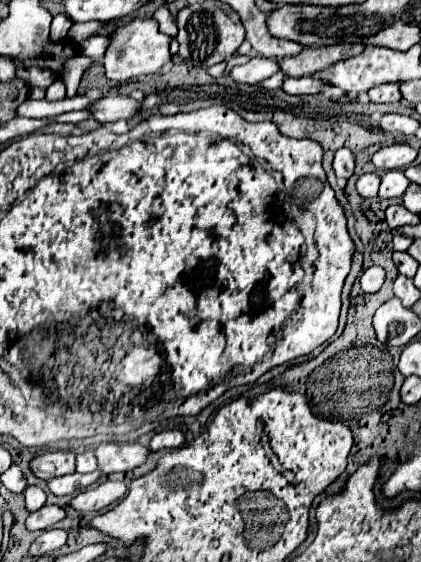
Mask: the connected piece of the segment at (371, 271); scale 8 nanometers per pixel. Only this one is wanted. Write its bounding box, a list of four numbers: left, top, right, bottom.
[361,266,385,292]

